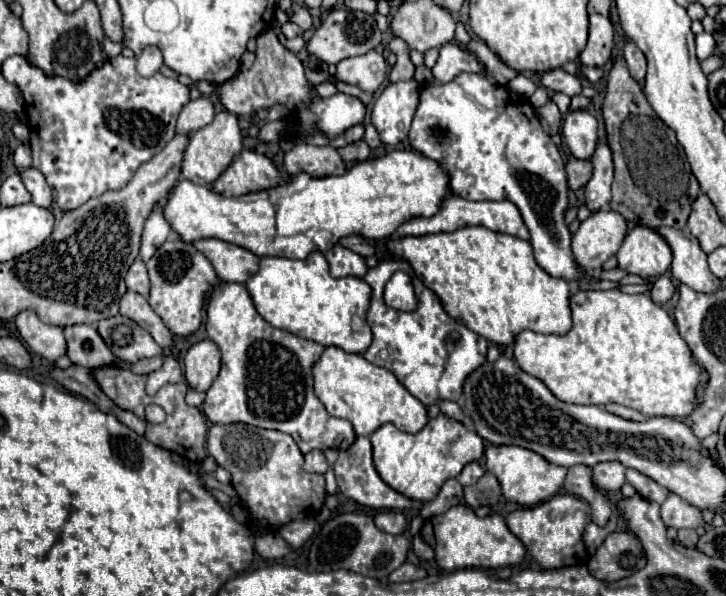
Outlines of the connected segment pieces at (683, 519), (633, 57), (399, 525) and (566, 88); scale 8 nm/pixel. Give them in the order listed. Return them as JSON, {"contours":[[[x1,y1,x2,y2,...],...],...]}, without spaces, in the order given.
{"contours":[[[671,494,661,504,661,518,665,526,673,526,673,528,695,528,697,530,705,526,701,510,693,504,687,504,677,494]],[[627,42,625,48,623,48,623,56,627,60,627,68,631,72,631,76,643,84,645,80,645,72,647,72,647,60,645,60,645,54,633,44,633,42]],[[381,510,375,514,375,524,377,528,381,528,383,532,389,534,403,534,407,528,407,520,401,512,397,510]],[[553,68,549,72,535,72,533,74,545,88,555,90,555,92,563,92,567,96,577,96,581,94,581,82,577,76,565,72,563,68]]]}

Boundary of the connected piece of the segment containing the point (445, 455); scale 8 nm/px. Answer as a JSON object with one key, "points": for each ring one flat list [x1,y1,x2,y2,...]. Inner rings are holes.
{"points":[[443,412,429,420,417,434,407,434,393,424,383,424,369,438,373,444,373,462,379,476,393,490,423,502,433,500,445,480,455,478,465,464,479,460,485,452,485,444,481,436,477,436,477,430,471,430,467,424,453,420]]}

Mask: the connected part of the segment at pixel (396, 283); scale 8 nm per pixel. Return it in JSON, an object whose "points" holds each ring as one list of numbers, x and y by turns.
{"points":[[395,272,385,286,385,304,389,308,397,308,403,312,411,312,417,308,417,296,413,292,413,284,407,272]]}

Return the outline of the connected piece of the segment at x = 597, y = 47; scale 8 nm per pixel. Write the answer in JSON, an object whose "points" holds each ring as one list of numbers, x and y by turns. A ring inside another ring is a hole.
{"points":[[591,14,589,16,589,42,579,54,579,60,585,66,601,68,609,62,613,52,613,24,607,16]]}

